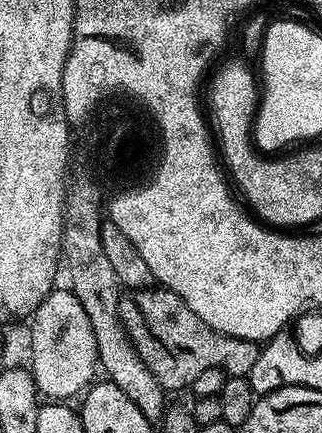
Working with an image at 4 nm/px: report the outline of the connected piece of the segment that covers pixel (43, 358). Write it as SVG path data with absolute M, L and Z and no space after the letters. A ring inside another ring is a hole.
M57 287L41 304L39 304L36 311L32 313L30 323L32 323L32 364L30 363L30 371L36 383L37 393L39 393L41 397L47 398L52 402L68 402L73 399L71 396L77 395L76 397L79 397L81 393L93 383L94 377L92 377L92 375L98 372L98 361L100 359L100 355L96 349L96 343L94 342L94 330L90 330L90 318L86 318L86 310L82 310L82 302L78 302L76 295L67 287Z

